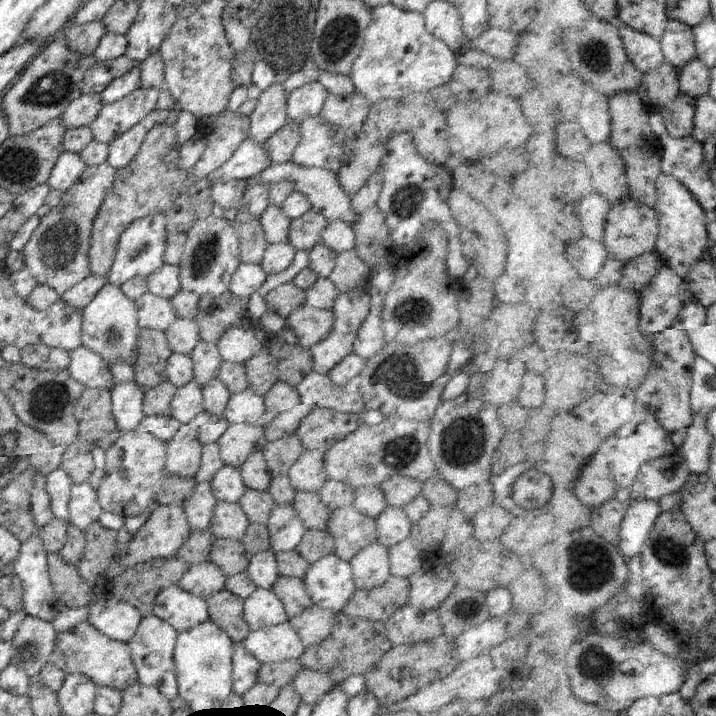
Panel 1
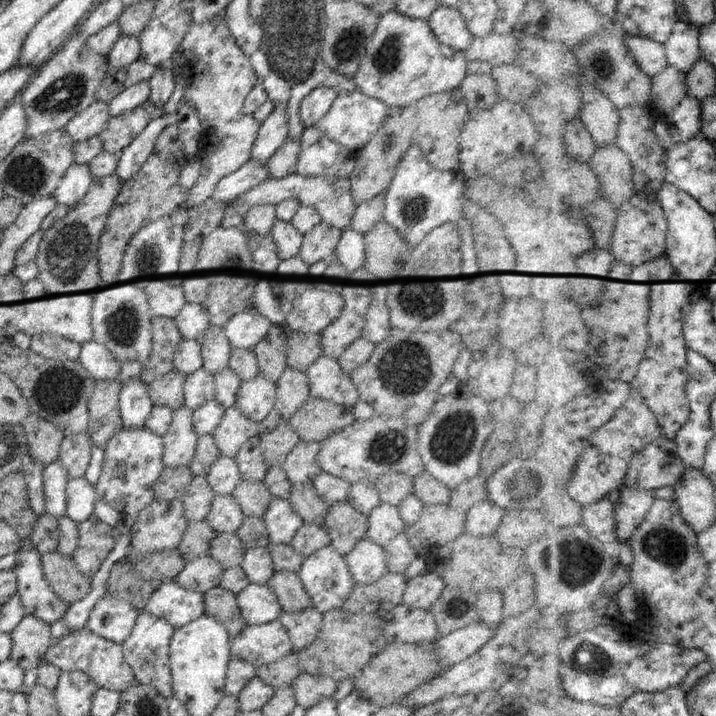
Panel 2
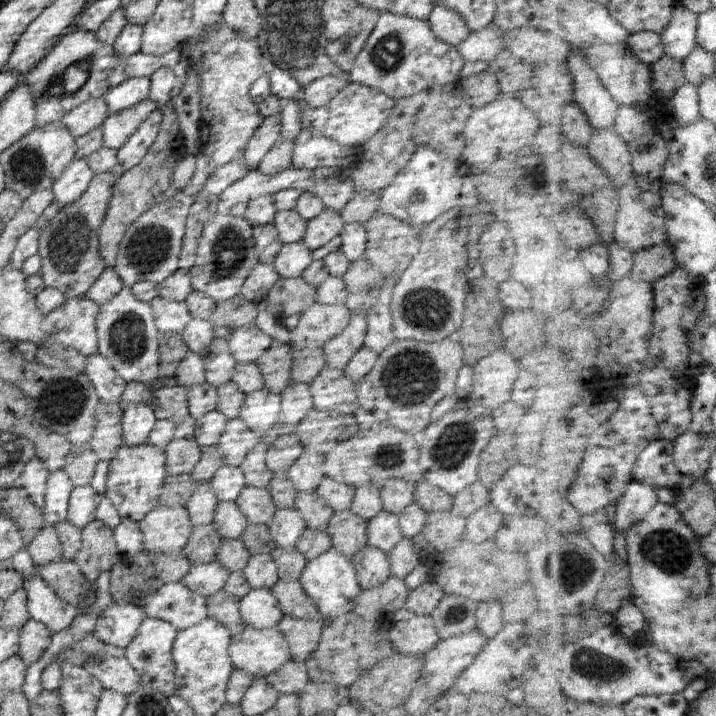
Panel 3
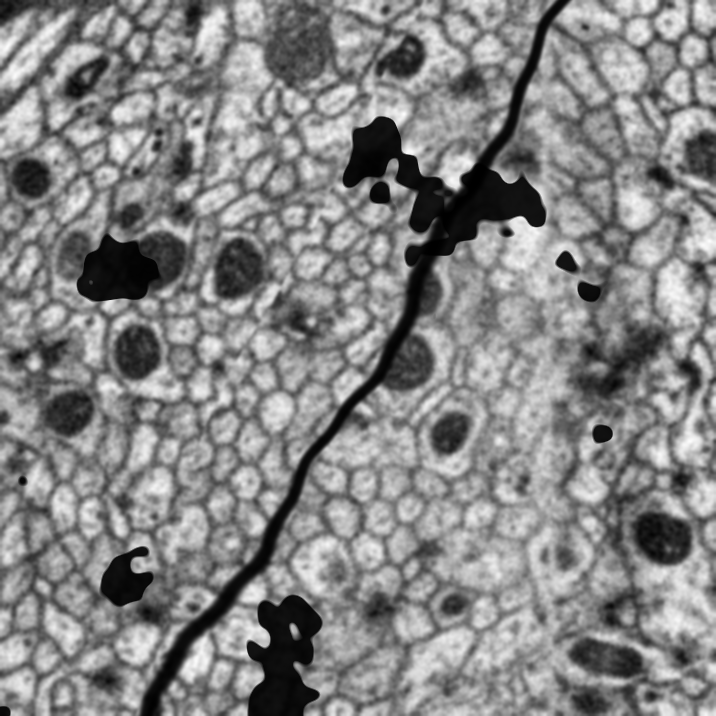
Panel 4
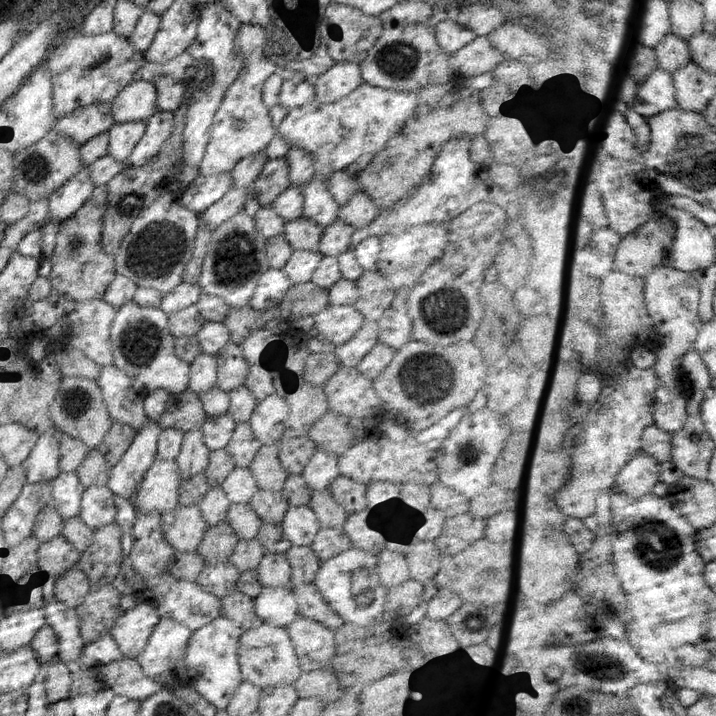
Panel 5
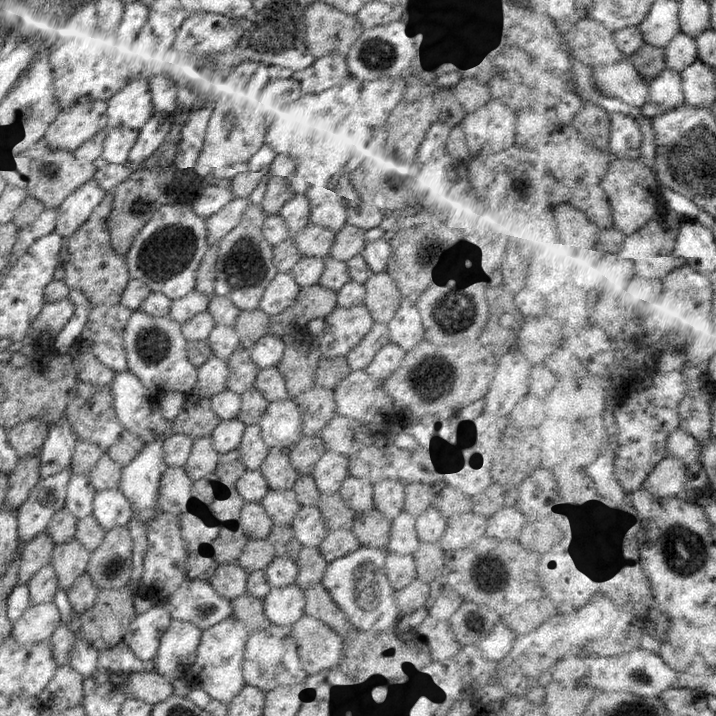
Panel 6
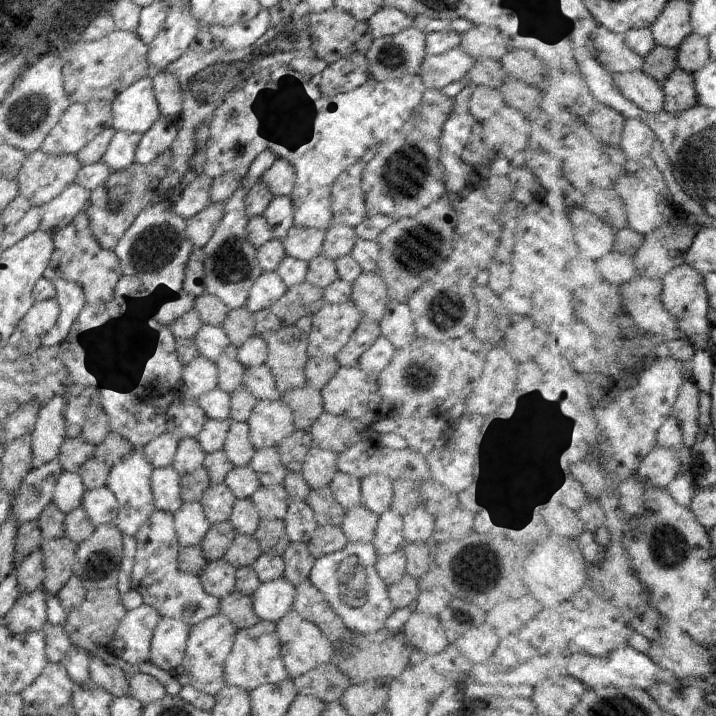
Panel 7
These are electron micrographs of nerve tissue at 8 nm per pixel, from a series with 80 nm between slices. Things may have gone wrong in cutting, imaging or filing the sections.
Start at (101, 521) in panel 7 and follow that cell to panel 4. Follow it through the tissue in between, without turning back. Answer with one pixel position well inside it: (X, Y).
(92, 512)

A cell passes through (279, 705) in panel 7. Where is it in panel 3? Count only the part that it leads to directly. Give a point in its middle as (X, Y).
(260, 697)

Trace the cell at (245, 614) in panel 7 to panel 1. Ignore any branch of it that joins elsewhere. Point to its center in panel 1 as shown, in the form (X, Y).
(227, 611)

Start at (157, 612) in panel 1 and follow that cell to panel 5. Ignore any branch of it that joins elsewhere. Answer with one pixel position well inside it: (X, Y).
(186, 602)

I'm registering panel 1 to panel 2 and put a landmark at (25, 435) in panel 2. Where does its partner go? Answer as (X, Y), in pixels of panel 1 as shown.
(19, 445)

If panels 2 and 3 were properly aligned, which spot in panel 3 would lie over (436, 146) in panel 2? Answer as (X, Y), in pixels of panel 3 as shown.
(435, 139)

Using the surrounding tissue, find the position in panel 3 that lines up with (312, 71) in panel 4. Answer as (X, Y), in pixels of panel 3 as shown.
(305, 57)

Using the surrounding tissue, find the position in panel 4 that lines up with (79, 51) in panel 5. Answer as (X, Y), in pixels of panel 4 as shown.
(77, 60)

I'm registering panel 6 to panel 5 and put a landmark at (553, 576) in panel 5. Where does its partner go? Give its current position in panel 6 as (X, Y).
(583, 584)

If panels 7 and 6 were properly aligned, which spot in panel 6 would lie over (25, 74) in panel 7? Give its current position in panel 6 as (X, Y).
(22, 75)

